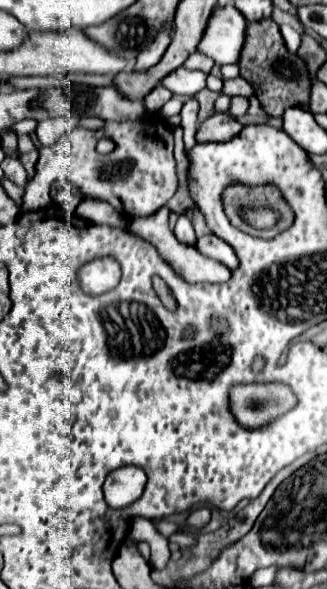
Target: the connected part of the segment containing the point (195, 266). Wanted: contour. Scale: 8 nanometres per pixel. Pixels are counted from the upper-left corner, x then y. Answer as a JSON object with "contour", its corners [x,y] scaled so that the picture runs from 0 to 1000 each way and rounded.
{"contour":[[[498,350],[474,363],[450,367],[450,370],[388,370],[394,377],[394,387],[425,397],[431,404],[468,411],[468,418],[486,424],[492,438],[505,445],[517,445],[529,455],[541,455],[541,462],[572,475],[572,479],[694,479],[706,475],[706,458],[694,452],[682,452],[676,445],[664,441],[645,441],[633,435],[621,435],[596,418],[572,418],[572,414],[554,414],[517,385],[517,363],[520,357],[511,350]]]}

